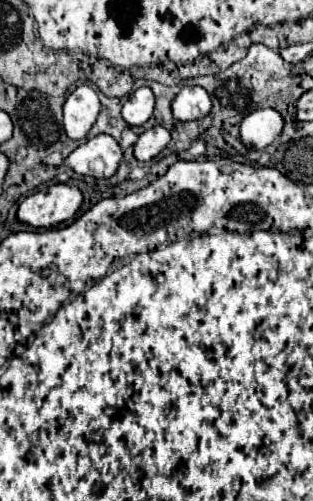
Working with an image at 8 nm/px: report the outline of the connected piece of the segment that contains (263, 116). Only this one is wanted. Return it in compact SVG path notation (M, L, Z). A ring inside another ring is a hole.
M257 109L241 123L241 141L249 149L263 149L271 145L283 131L283 117L275 109Z

